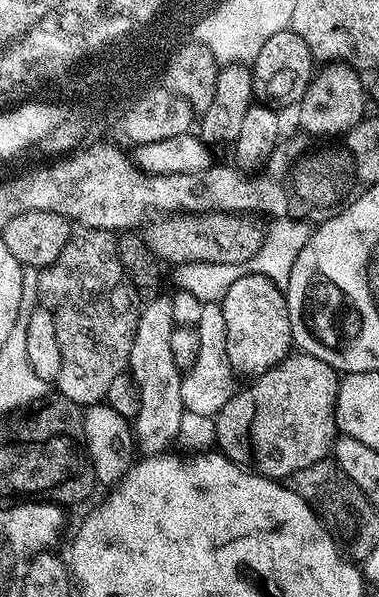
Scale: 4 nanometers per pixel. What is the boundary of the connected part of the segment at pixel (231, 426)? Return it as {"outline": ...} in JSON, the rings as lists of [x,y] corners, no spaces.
{"outline":[[[290,353],[286,355],[283,362],[272,367],[267,373],[256,376],[252,380],[250,387],[234,390],[231,401],[227,401],[227,405],[223,405],[223,409],[219,409],[219,413],[215,416],[213,424],[215,425],[215,437],[217,438],[215,447],[220,454],[226,455],[233,463],[248,465],[259,475],[265,475],[269,479],[278,481],[288,480],[295,473],[299,473],[299,469],[307,469],[311,465],[315,465],[319,460],[326,458],[332,452],[333,440],[337,438],[339,432],[337,422],[333,414],[335,413],[335,401],[337,400],[337,384],[339,382],[338,372],[334,371],[331,365],[327,365],[327,361],[319,361],[319,357],[311,357],[304,353]]]}

